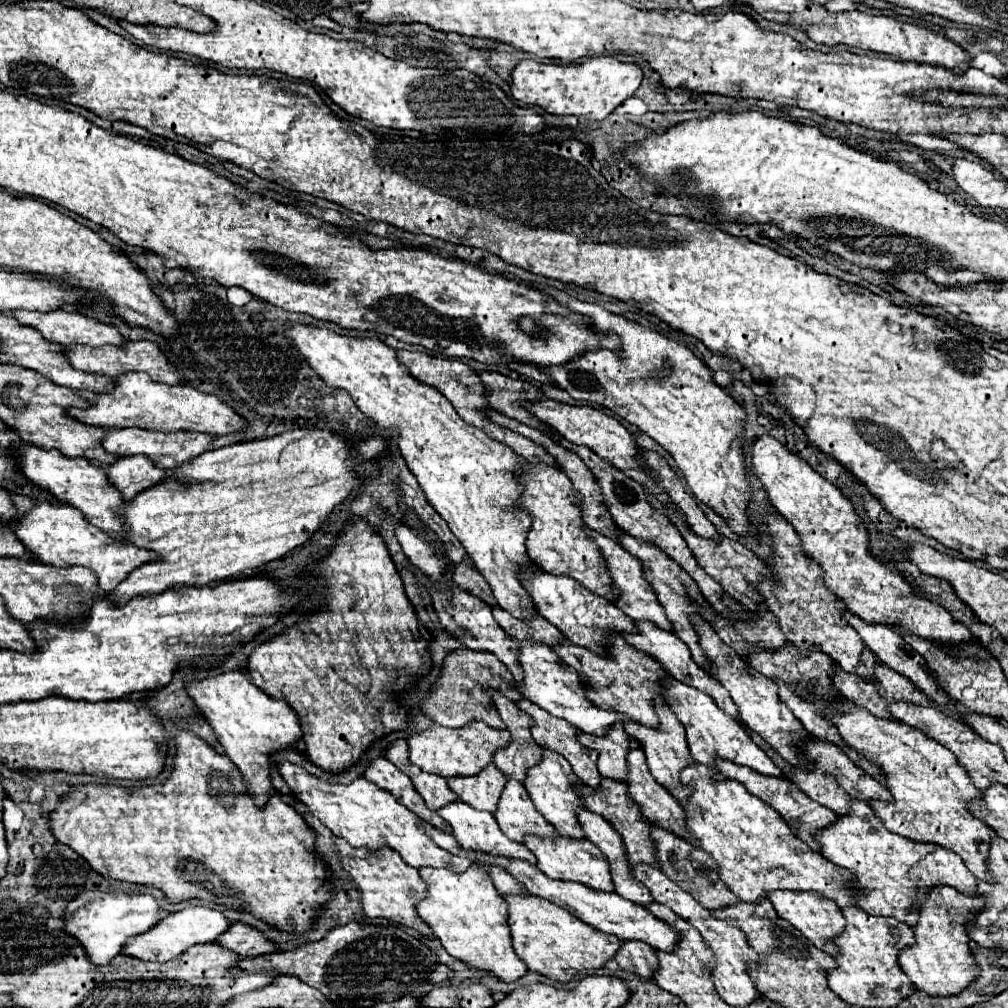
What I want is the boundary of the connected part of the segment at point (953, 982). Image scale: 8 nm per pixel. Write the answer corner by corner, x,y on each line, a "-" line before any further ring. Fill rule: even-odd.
933,886
933,890
927,890
927,896
919,906
919,922
913,926
915,944
899,952
899,966
915,988
931,996
947,996
961,992
971,980
975,980
979,968
969,952
965,922
969,920
969,914
981,910
983,904
985,900
959,894
951,886

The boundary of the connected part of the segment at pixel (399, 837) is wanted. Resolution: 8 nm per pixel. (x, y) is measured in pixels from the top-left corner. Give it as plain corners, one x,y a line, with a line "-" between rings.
289,760
277,762
277,768
279,768
279,774
283,776
283,780
293,790
293,794
335,836
343,836
351,846
377,850
381,844
387,844
389,848
397,850
409,866
415,866
415,868
417,866
433,866
433,868
451,868
455,872
463,872
469,868
471,860
453,856
453,854
441,850
439,846
435,846
419,828
419,818
415,814
411,814
405,806
401,806
397,802
397,798
393,798
393,794
377,788
369,780
355,778
349,784
333,784
329,780
309,774
305,768
301,768

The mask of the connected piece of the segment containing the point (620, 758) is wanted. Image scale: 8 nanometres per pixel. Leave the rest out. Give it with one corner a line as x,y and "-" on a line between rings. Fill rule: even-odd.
613,726
613,730
605,734
605,738
593,738
593,734
581,734
581,730
577,730
577,740
583,746
599,752
597,768
605,778
613,780
625,778
627,774
625,756
629,752
629,736
625,734
623,726

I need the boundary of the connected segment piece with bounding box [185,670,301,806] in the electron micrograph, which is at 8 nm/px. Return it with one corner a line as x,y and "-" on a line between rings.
229,670
201,680
189,678
185,688
201,714
207,718
225,754
239,768
247,794
257,806
263,806
273,794
269,780
269,754
273,750
293,746
301,738
297,714
285,700
277,700
253,686
249,676
241,670

